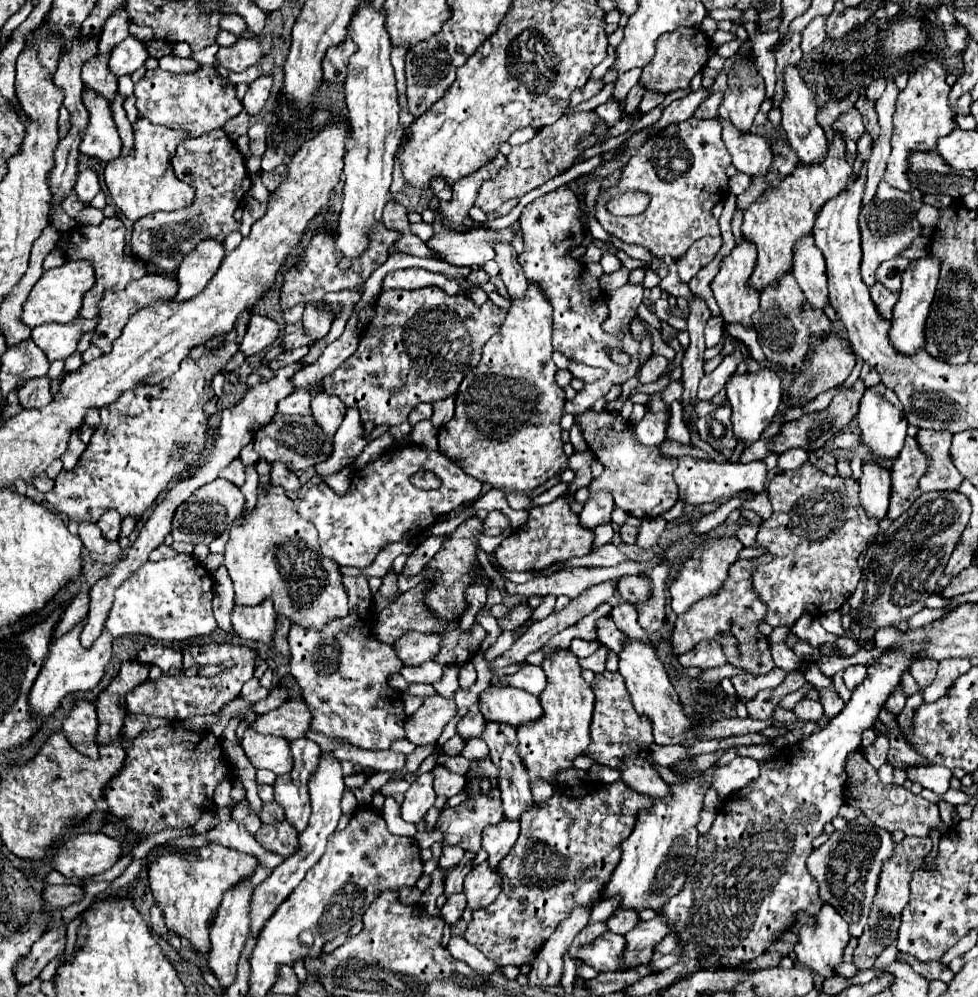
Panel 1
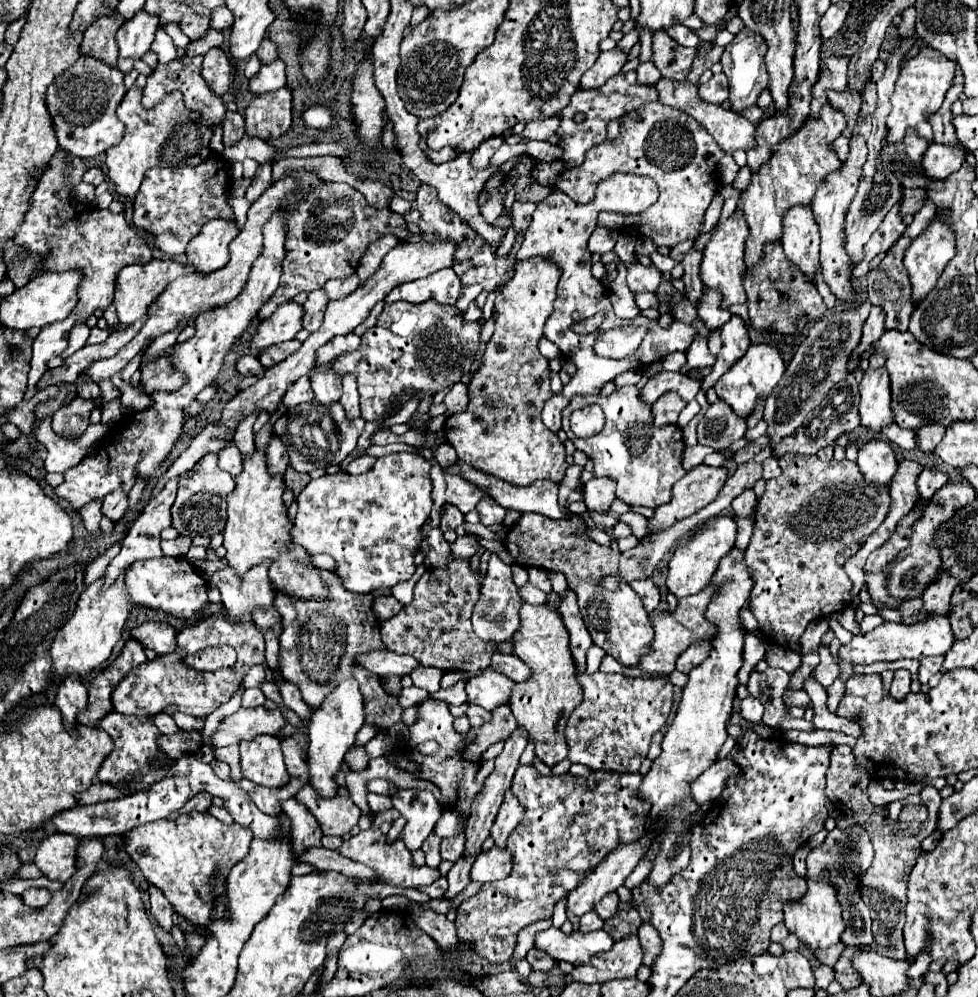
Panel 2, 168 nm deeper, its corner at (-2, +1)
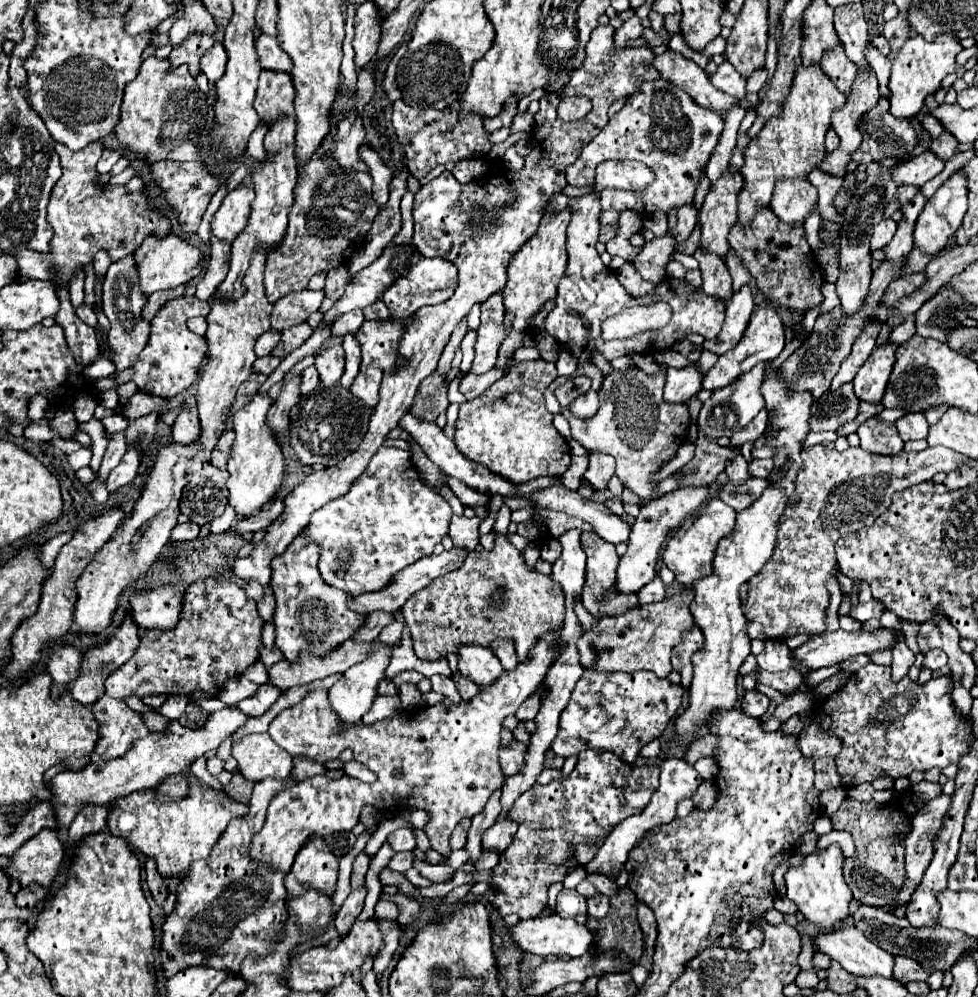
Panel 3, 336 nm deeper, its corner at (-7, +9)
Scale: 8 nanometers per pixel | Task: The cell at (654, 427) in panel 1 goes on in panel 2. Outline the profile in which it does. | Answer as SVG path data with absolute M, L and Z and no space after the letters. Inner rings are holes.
M670 391L664 393L654 405L652 405L652 413L654 413L654 423L656 425L670 425L678 421L678 413L682 411L682 407L686 407L686 401L682 405L682 399L678 393Z

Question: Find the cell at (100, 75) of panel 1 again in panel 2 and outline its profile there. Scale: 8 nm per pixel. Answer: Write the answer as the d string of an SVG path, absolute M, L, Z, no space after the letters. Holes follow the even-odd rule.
M112 11L104 17L98 17L86 31L82 41L82 53L92 53L94 57L102 57L108 65L116 65L118 61L118 45L116 45L116 31L126 19Z

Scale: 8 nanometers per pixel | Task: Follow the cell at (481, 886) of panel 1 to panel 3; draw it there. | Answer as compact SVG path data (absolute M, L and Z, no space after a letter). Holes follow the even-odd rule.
M503 819L483 833L483 849L501 855L513 843L515 833L517 833L517 823Z

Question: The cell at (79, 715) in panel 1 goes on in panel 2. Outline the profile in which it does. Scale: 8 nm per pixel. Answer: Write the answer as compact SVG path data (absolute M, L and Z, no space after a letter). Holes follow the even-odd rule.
M66 677L58 685L58 693L56 693L56 701L54 703L62 713L64 727L74 733L74 729L78 725L76 723L76 715L82 713L86 709L86 703L88 703L88 689L80 679Z

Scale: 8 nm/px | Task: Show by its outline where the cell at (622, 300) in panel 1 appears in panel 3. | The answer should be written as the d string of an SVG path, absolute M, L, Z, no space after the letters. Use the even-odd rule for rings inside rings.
M669 233L661 239L655 237L653 241L647 241L643 245L641 253L633 259L633 265L645 281L651 281L657 285L657 281L665 277L665 265L669 263L673 251L675 251L675 243Z

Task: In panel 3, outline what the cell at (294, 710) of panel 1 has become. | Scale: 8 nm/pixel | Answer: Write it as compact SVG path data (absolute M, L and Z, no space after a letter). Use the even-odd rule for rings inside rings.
M225 707L217 713L211 713L201 729L189 729L183 727L179 721L171 721L171 727L165 733L149 733L147 737L137 739L133 743L133 749L123 757L111 761L95 759L89 767L81 771L61 771L51 779L51 801L55 803L59 837L67 841L67 829L73 817L77 817L77 809L81 809L81 805L109 805L117 797L127 797L141 789L153 789L167 775L181 773L207 751L215 751L223 739L231 737L247 721L249 717L245 717L245 713L241 713L237 707Z

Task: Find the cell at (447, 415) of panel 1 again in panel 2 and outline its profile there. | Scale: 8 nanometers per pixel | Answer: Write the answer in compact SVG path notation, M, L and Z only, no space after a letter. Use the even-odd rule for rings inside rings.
M466 383L454 385L454 387L450 389L450 393L446 395L446 399L444 399L444 403L446 403L446 407L448 407L446 417L464 411L464 409L468 407L468 401L470 401L470 399L468 399L468 385L466 385Z

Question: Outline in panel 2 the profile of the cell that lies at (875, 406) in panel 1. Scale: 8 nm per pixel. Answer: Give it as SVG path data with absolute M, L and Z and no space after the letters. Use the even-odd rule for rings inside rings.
M886 367L866 369L860 381L860 419L874 431L894 423L890 409L890 377Z

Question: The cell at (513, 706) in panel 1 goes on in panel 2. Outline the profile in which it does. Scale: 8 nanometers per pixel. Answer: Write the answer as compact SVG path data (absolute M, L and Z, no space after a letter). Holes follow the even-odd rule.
M488 667L480 675L468 679L468 683L466 683L468 701L492 711L492 709L508 703L508 697L512 695L512 685L514 685L514 681L510 681L502 673Z

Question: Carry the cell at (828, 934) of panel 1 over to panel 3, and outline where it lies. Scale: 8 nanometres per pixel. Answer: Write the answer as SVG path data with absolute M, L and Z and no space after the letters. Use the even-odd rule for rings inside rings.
M829 845L821 853L807 855L801 867L789 867L789 871L785 873L787 897L797 905L797 909L809 923L817 925L823 931L833 931L837 923L843 923L849 917L849 903L853 899L853 893L849 893L849 885L843 879L841 865L841 847Z

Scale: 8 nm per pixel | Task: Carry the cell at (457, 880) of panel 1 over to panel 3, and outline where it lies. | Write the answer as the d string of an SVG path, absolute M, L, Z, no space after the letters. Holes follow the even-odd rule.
M531 695L531 697L521 705L521 709L515 713L515 717L517 717L517 721L523 725L525 721L535 719L537 709L541 709L541 699L539 699L537 695Z

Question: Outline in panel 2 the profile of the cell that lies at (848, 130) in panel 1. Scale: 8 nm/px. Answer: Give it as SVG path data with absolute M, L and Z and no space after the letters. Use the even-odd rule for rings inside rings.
M846 87L844 91L828 91L828 101L834 109L840 109L844 115L846 115L846 121L848 121L848 127L844 131L844 135L848 137L850 131L854 129L856 125L856 119L858 119L858 113L860 113L860 93L856 93L854 89Z

